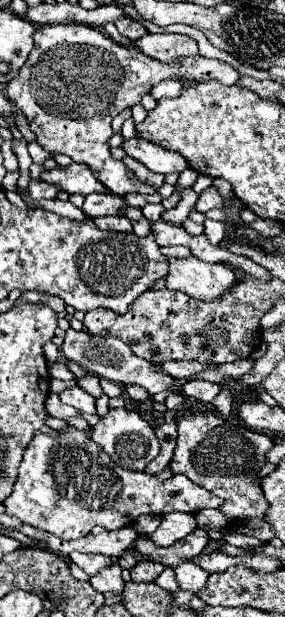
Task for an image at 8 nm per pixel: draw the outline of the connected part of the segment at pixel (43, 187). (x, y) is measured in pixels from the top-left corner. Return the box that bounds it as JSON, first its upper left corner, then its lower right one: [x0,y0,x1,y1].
[28,180,60,200]

